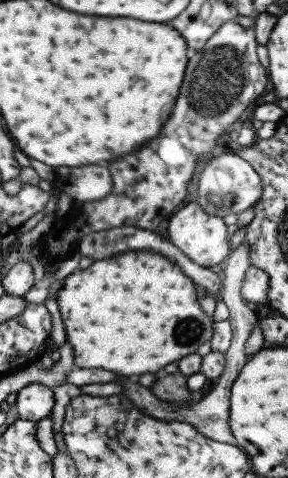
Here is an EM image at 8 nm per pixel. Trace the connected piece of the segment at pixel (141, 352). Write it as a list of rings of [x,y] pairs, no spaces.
[[[126,251],[120,255],[114,255],[110,259],[104,261],[94,261],[90,267],[86,267],[84,271],[74,271],[70,273],[62,286],[56,292],[56,305],[60,309],[59,313],[62,315],[62,323],[64,323],[64,333],[72,345],[74,351],[74,365],[82,367],[82,369],[106,369],[112,373],[120,373],[120,375],[140,375],[140,373],[154,373],[158,369],[162,369],[164,365],[178,361],[181,357],[190,355],[196,352],[198,346],[206,343],[212,338],[212,319],[205,315],[198,305],[201,291],[196,287],[195,283],[190,281],[176,265],[172,265],[166,257],[156,255],[156,253],[148,253],[148,251]]]

